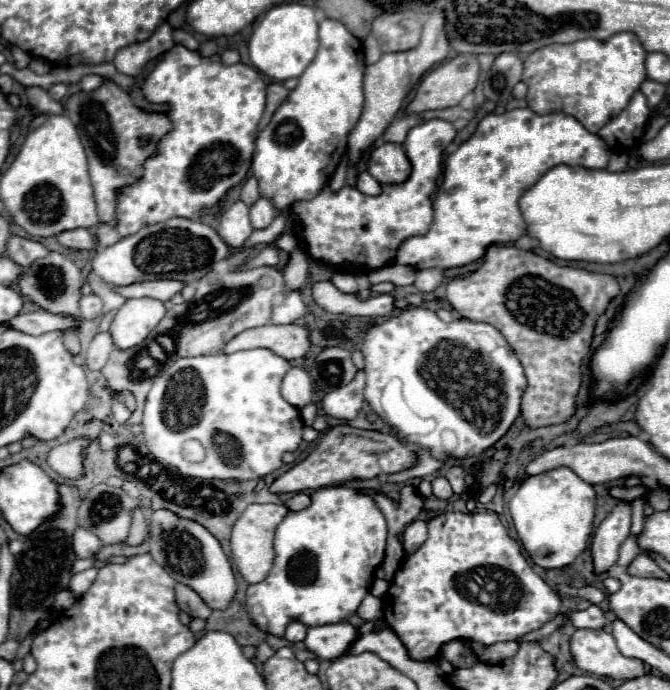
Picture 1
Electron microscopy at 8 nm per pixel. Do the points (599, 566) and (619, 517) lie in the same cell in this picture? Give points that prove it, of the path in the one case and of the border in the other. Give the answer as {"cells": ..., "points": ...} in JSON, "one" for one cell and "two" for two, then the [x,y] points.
{"cells":"one","points":[[598,538]]}

